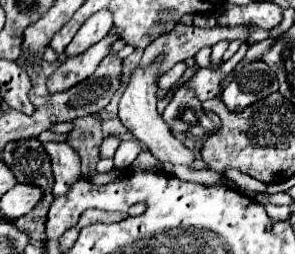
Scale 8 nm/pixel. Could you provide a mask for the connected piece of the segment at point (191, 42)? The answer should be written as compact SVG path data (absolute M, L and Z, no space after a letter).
M181 21L175 23L175 27L157 37L147 49L143 51L141 63L139 65L149 65L157 53L165 53L165 69L173 67L177 61L195 57L195 53L203 47L213 47L215 43L223 39L247 39L249 37L249 25L239 25L239 27L213 27L213 29L201 29L195 25L183 25Z

